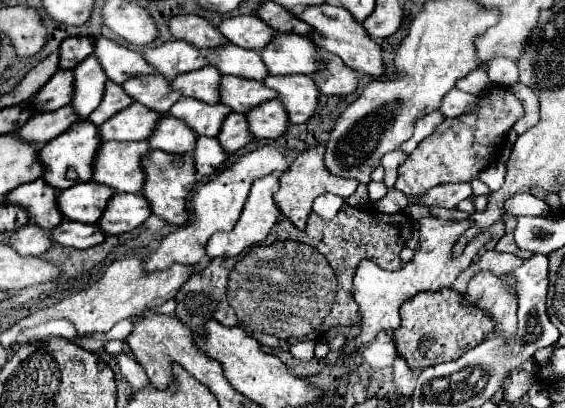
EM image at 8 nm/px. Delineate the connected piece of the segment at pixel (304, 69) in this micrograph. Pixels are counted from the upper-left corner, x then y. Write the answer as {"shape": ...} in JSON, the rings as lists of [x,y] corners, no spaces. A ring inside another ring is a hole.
{"shape":[[[276,34],[260,56],[270,74],[312,74],[320,70],[316,46],[300,34]]]}

